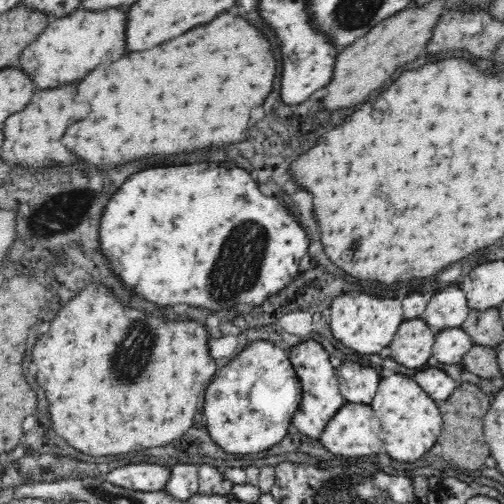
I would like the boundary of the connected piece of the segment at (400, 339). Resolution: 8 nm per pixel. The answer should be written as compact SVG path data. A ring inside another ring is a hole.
M421 317L402 321L390 347L390 356L406 368L427 364L433 356L435 334Z

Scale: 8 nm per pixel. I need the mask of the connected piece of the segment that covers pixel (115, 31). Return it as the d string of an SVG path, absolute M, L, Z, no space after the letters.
M74 10L70 16L56 18L23 51L18 66L32 77L38 88L56 88L66 82L82 80L102 62L112 62L126 50L126 12L112 10Z

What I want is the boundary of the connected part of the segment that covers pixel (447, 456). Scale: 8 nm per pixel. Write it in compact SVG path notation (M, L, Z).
M467 381L458 384L446 400L438 401L437 404L443 418L440 436L436 440L436 444L442 446L440 458L458 465L464 464L469 469L478 470L478 468L483 468L485 458L490 456L488 446L486 446L484 438L482 438L484 436L482 434L484 414L490 408L488 394L477 385Z

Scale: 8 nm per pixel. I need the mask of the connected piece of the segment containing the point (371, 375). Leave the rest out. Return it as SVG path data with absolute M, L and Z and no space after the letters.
M344 360L336 366L335 371L340 392L348 402L362 402L362 404L372 402L380 382L380 374L374 368Z

